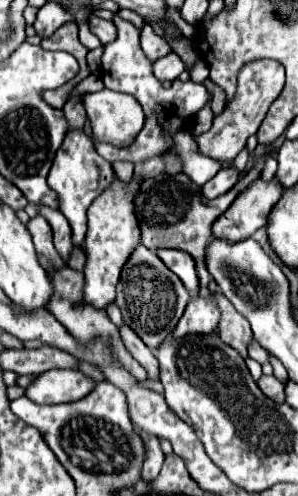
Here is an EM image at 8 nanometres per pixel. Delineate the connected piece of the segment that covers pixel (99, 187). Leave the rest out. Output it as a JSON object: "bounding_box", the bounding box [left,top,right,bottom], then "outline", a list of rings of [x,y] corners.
{"bounding_box":[48,132,116,246],"outline":[[[68,132],[60,150],[56,152],[54,164],[48,174],[48,186],[58,194],[58,204],[60,212],[68,218],[70,228],[72,228],[72,242],[74,246],[82,246],[86,238],[86,210],[88,206],[104,192],[110,188],[110,184],[116,180],[114,168],[108,160],[98,156],[94,150],[92,138],[86,136],[84,132]]]}

